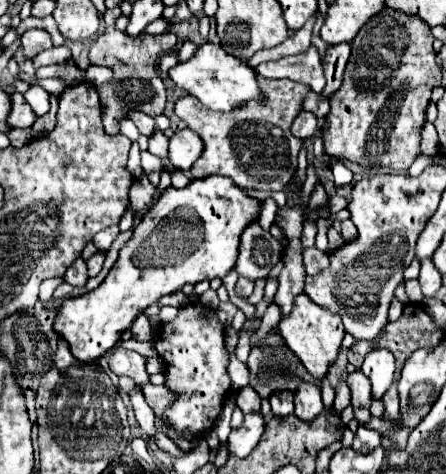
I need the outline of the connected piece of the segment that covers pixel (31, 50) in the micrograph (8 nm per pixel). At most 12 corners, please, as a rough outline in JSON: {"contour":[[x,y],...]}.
{"contour":[[28,30],[22,34],[22,52],[34,58],[52,48],[46,30]]}

